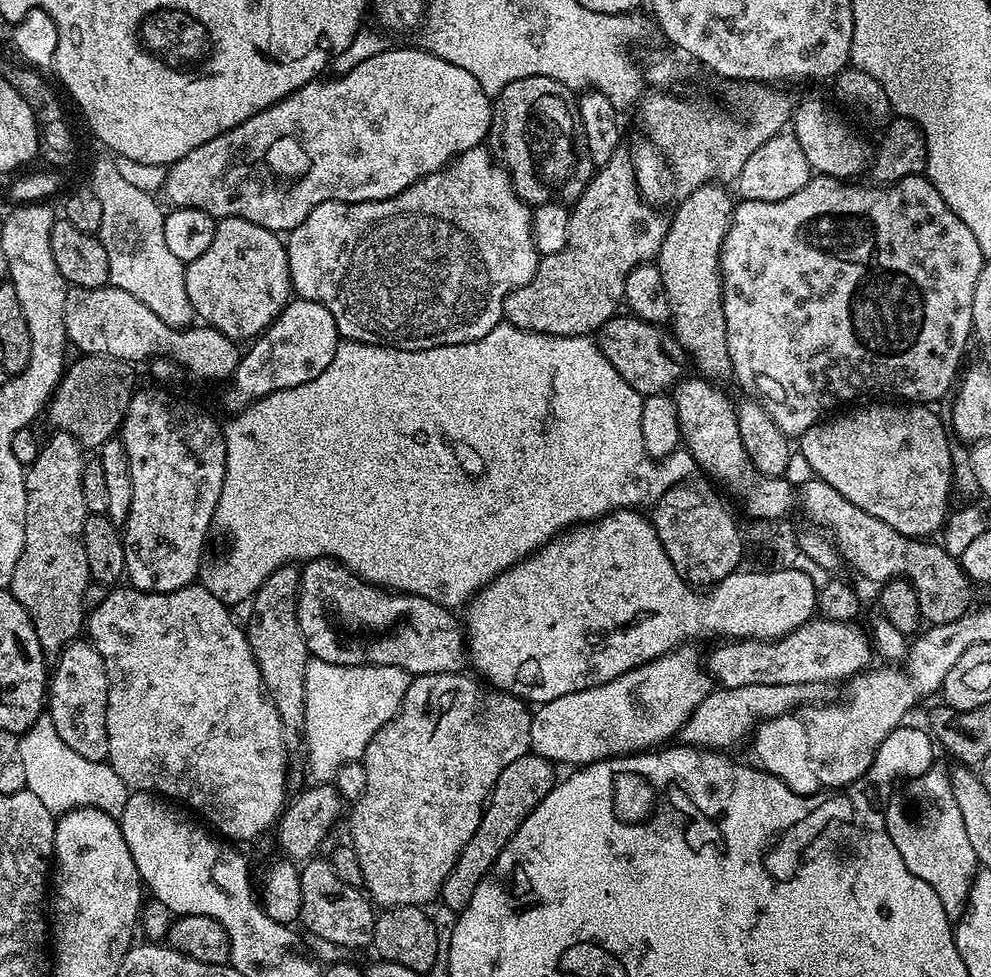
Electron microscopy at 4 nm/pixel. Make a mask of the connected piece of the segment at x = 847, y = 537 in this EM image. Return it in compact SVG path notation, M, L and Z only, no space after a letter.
M813 478L801 484L798 488L798 504L801 509L804 507L805 514L812 519L809 521L815 527L827 532L832 537L841 557L847 563L849 560L866 579L873 580L876 586L883 586L889 580L901 578L911 582L912 589L916 592L916 605L920 607L921 617L929 625L954 622L965 616L973 607L974 585L964 572L964 567L960 565L959 559L953 553L951 556L942 545L932 544L936 542L929 542L924 538L898 534L898 530L894 530L894 526L886 526L886 522L882 522L882 518L874 518L874 514L866 514L866 510L862 510L858 506L854 506L854 502L842 498L842 494L838 494L838 490L834 490L834 486L830 486L819 478Z

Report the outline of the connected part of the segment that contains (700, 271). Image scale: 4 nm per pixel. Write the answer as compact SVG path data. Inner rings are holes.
M720 182L693 188L668 220L666 238L654 263L660 268L670 298L670 332L677 344L696 363L701 377L720 382L732 371L730 350L726 346L726 314L722 304L720 251L732 225L734 199Z

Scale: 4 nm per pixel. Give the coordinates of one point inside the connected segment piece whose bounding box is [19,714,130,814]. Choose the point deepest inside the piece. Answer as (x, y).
(63, 780)

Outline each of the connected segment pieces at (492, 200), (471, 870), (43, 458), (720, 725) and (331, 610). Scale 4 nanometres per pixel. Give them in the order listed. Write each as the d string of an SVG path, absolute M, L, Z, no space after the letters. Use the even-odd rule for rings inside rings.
M481 146L461 152L448 167L440 168L425 180L419 180L417 184L411 184L409 188L402 190L402 194L394 198L357 204L331 200L322 202L322 206L314 206L314 210L306 214L303 222L286 236L293 293L301 300L313 300L324 304L326 310L334 314L334 326L341 337L344 340L357 340L363 344L383 344L385 348L402 350L426 350L443 344L474 342L490 334L490 330L494 330L494 326L498 326L504 320L505 298L514 290L526 286L534 278L538 253L532 237L533 209L516 193L512 177L497 163L494 156L492 161L492 156L486 149L487 147Z
M529 754L510 762L510 766L506 766L506 770L498 774L498 782L492 793L488 795L478 830L474 830L462 854L458 854L458 862L454 862L454 870L450 870L446 882L442 882L439 899L444 906L458 914L468 905L470 898L474 898L474 890L478 890L478 882L482 882L482 878L486 878L488 871L494 867L498 854L506 850L518 826L526 822L526 818L539 806L542 798L546 798L546 794L550 794L552 787L557 784L558 775L556 776L555 771L557 772L557 769L552 761Z
M56 430L49 440L43 441L38 458L27 465L24 473L26 486L26 542L14 566L10 591L30 614L34 630L45 653L56 654L77 639L86 628L84 595L90 583L88 559L84 549L84 523L89 518L86 498L82 498L82 482L86 463L85 449L70 434Z
M775 684L774 686L717 687L709 692L698 710L682 725L678 733L681 745L701 750L732 750L739 740L747 741L758 725L775 716L795 713L801 706L816 706L833 699L828 684Z
M309 560L302 568L298 622L309 653L322 662L342 666L398 666L409 674L460 672L466 664L466 628L461 617L459 620L456 616L459 615L453 609L444 608L433 600L370 584L337 560Z

